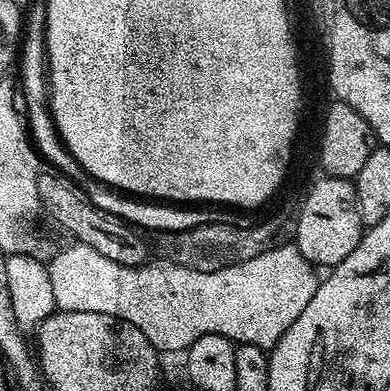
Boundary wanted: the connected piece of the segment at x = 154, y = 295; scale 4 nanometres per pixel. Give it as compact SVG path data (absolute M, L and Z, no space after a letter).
M81 244L69 245L60 252L58 250L50 261L45 263L57 309L72 312L104 312L108 316L128 320L128 324L136 324L136 328L144 332L146 339L159 352L185 351L196 339L205 334L219 334L235 344L243 342L246 346L273 348L280 340L280 336L284 336L284 332L292 328L296 316L304 312L308 300L316 296L316 288L320 281L319 271L310 265L310 261L294 244L274 245L260 256L250 256L248 260L216 272L184 268L169 260L150 260L141 266L125 266L116 264L116 260L108 260L108 256L100 256L96 248L88 248Z

